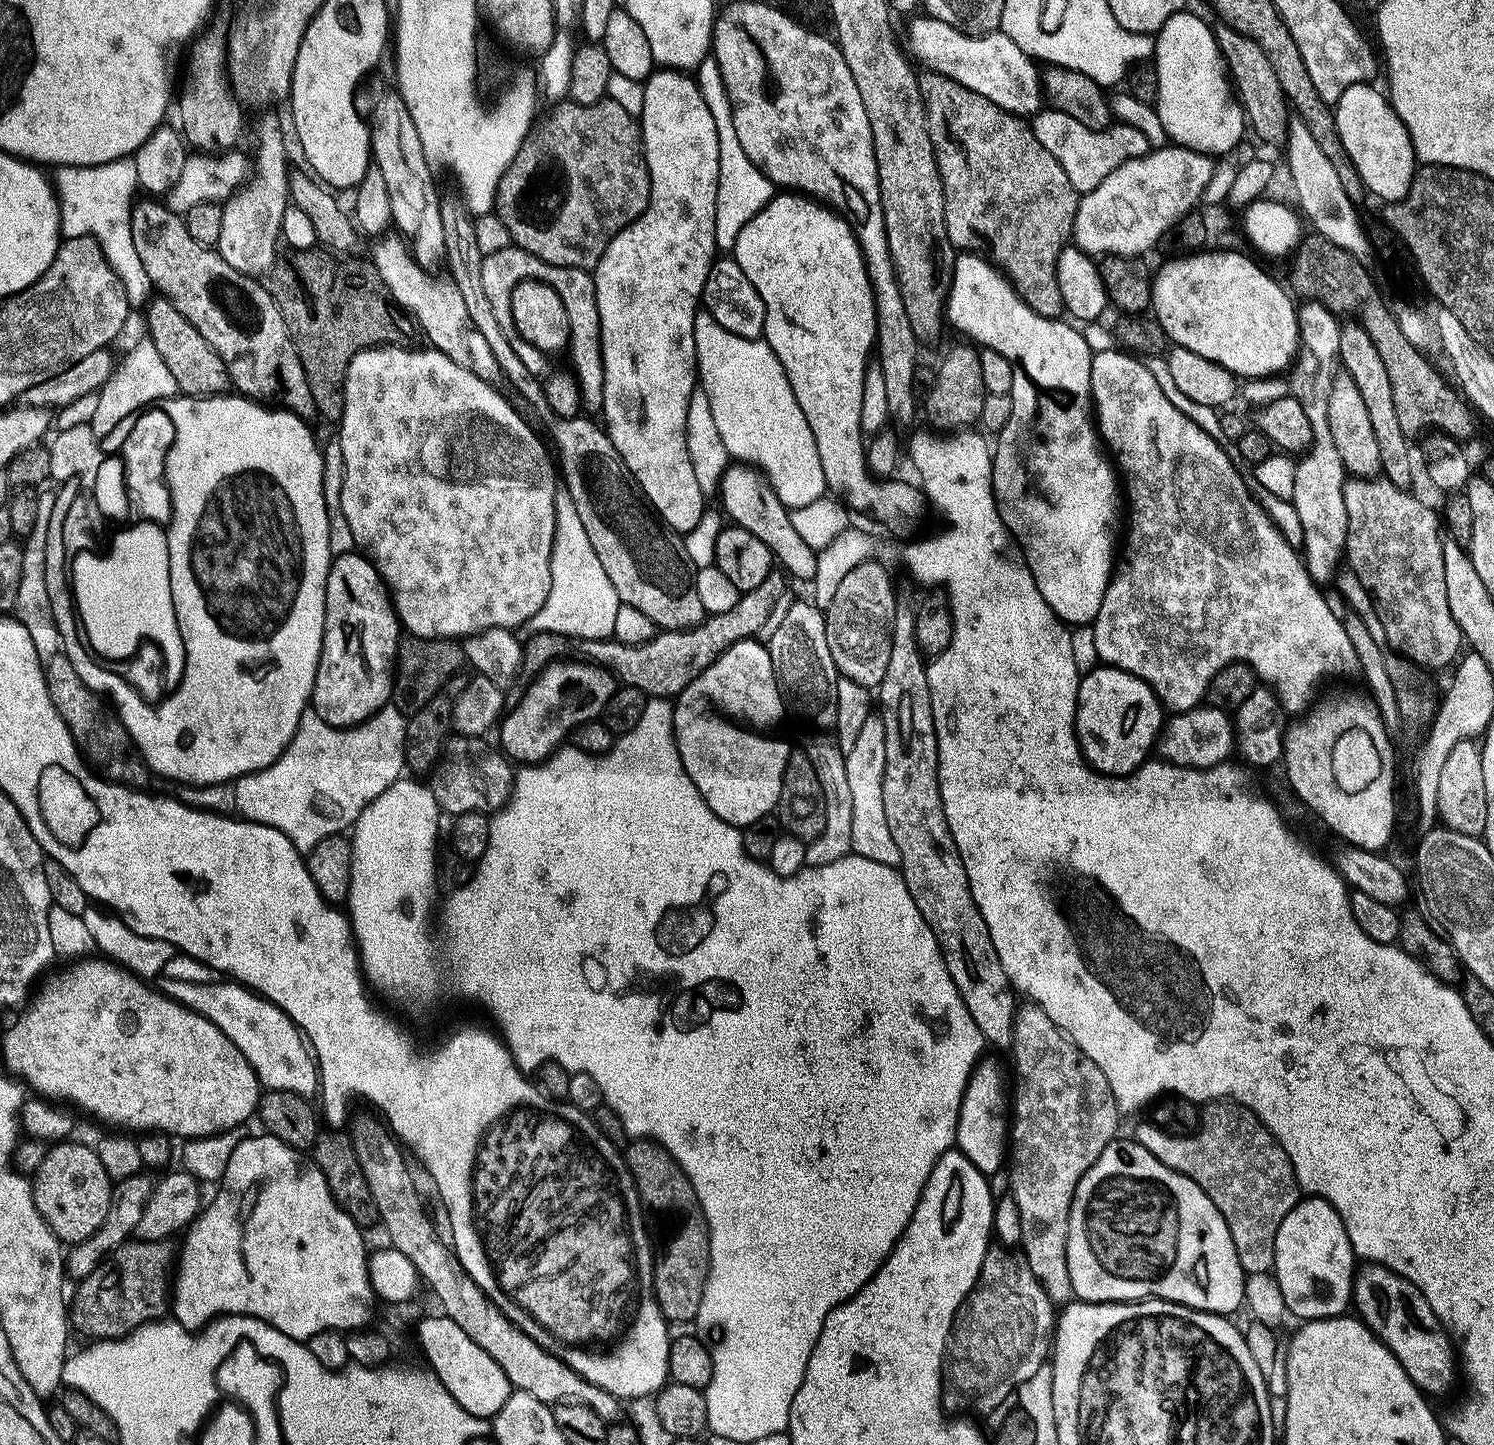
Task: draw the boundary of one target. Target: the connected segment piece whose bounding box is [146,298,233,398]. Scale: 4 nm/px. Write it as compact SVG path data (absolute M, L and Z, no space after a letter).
M163 298L153 299L146 309L146 315L148 332L152 335L149 336L150 343L158 350L158 354L162 354L162 362L166 362L170 374L174 374L174 382L178 382L185 397L223 396L233 387L222 358L218 358L210 342L206 342L206 338L202 338L202 334L198 334L198 330L194 330L194 326L190 326L190 322L182 318L182 314L178 314L171 302Z

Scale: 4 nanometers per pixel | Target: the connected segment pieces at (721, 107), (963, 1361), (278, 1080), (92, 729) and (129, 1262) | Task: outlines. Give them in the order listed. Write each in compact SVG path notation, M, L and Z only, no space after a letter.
M715 58L706 59L700 63L698 83L710 114L714 114L714 126L718 126L718 142L720 143L716 243L721 249L731 249L735 245L738 234L742 234L744 227L774 198L774 185L756 169L754 162L750 162L750 158L746 158L746 150L742 150L742 142L738 142L738 130L734 130L732 117L732 99L728 97L722 70Z
M1003 1246L988 1249L988 1257L980 1271L976 1289L964 1301L956 1313L956 1323L952 1325L952 1335L948 1346L944 1369L943 1405L949 1413L968 1414L977 1412L988 1416L996 1412L1008 1399L1015 1397L1020 1387L1038 1370L1046 1367L1054 1348L1054 1337L1058 1323L1058 1308L1046 1294L1044 1287L1034 1278L1028 1261L1013 1254Z
M161 979L159 991L176 1000L202 1018L214 1022L238 1050L250 1062L256 1071L261 1085L270 1092L289 1092L305 1098L312 1098L321 1091L320 1069L316 1057L304 1038L304 1033L294 1021L278 1006L256 995L251 988L235 982L217 982L215 984L195 984Z
M67 654L59 655L47 657L44 677L50 690L50 702L54 702L54 710L58 710L62 722L66 722L80 755L108 783L133 790L147 789L154 776L128 737L128 731L120 725L109 705L82 682L82 674L76 669L77 661Z
M137 1239L117 1248L110 1262L104 1262L89 1277L79 1281L80 1289L70 1300L71 1327L84 1336L93 1336L93 1341L103 1342L122 1340L146 1324L163 1321L170 1312L170 1285L178 1260L177 1249L175 1252L172 1246L168 1242Z

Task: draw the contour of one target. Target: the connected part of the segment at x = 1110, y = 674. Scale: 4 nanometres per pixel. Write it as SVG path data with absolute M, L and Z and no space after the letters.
M1097 667L1095 672L1087 673L1080 681L1076 714L1076 737L1080 750L1089 768L1102 776L1128 776L1134 774L1150 760L1157 747L1160 734L1166 723L1166 709L1152 687L1117 668Z

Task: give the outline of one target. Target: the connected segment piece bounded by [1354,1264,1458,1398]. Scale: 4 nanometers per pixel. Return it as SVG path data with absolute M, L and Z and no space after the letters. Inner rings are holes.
M1368 1264L1361 1267L1356 1274L1354 1285L1354 1308L1357 1308L1359 1319L1364 1321L1368 1329L1381 1340L1402 1362L1406 1374L1410 1374L1413 1382L1420 1387L1420 1391L1429 1397L1444 1396L1456 1384L1456 1372L1458 1376L1458 1352L1454 1347L1454 1341L1447 1328L1440 1323L1438 1314L1426 1302L1422 1290L1411 1280L1405 1280L1396 1272L1388 1268L1381 1268L1378 1264Z

